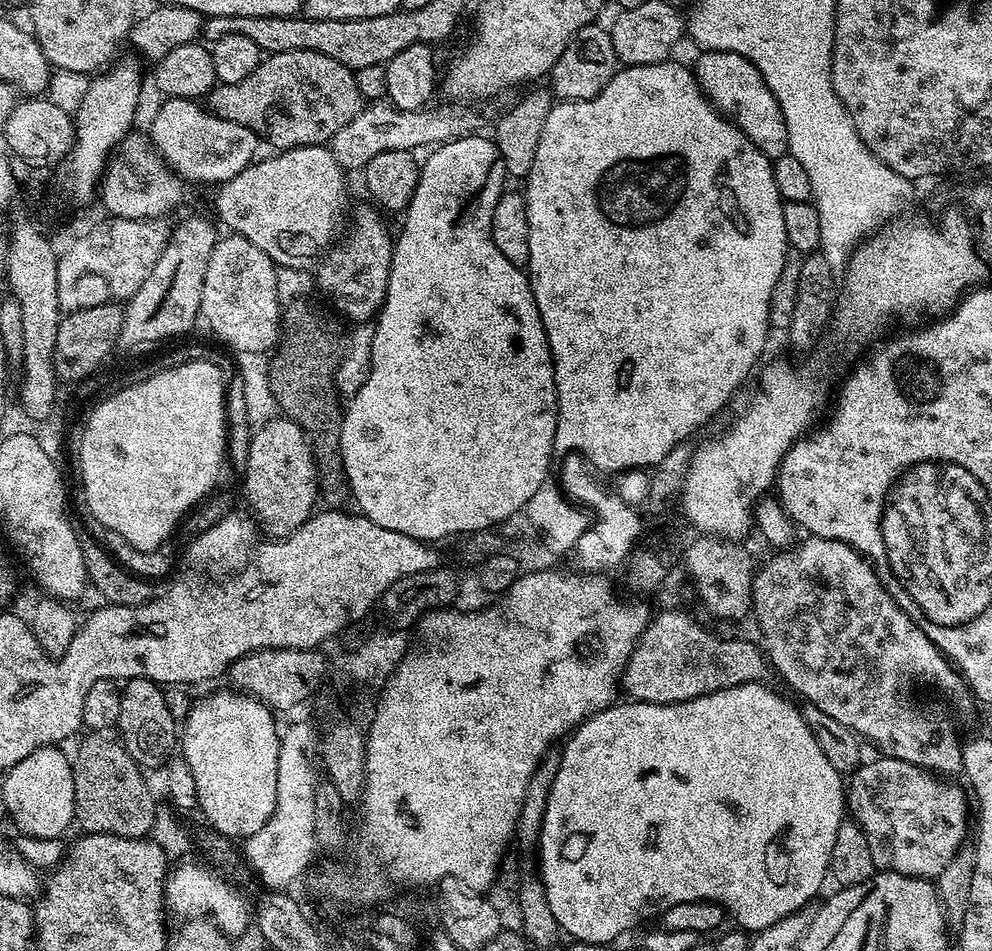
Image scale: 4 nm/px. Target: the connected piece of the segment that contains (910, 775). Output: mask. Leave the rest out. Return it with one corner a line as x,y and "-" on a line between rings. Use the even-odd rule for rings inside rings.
881,755
880,760
872,760
861,763
860,767
855,772
851,773
850,779
846,784
846,808
850,813
851,819
859,824
860,829
866,834
866,842
870,842
870,854
874,854
874,862
877,869
886,872
897,872
903,876
918,876
921,880
932,880
940,876
942,870
946,870
946,865
950,863
950,858
954,858
954,854
958,854
958,850
965,847
967,838
970,836
970,828
968,832
968,800
964,797
965,789
959,788
956,784
947,784
947,779
937,778
929,769
919,768
910,762
902,762
896,760
892,756

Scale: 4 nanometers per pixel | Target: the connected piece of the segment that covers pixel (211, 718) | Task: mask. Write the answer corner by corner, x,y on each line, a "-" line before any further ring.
243,690
227,691
189,707
182,720
182,758
194,778
198,812
224,836
247,838
258,834
274,814
281,733
278,728
276,732
273,709

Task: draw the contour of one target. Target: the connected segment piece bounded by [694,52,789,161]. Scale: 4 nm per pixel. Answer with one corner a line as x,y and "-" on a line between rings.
704,52
697,58
696,64
694,63
694,71
701,90
711,100
713,108
721,116
727,116
736,127
740,128
742,134
746,134
746,138
750,138
750,142
754,142
754,146
763,156
773,161
789,155
786,118
782,118
782,110
778,106
770,86
766,86
762,74
758,74
758,70
751,62
733,52

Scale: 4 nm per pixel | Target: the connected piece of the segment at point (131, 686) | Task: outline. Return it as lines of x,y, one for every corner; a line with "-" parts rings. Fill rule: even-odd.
136,676
127,681
120,689
121,709
115,727
120,730
119,739
124,748
134,758
134,762
140,765
141,769
156,768
164,759
167,761
173,755
172,751
178,748
178,720
172,715
172,708
168,705
168,696
165,689
157,684
155,680
147,680
141,676

